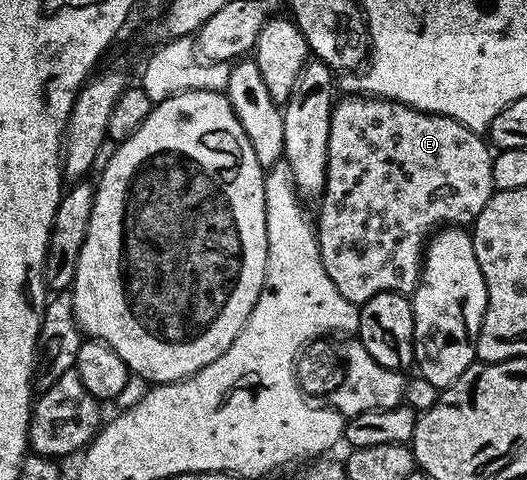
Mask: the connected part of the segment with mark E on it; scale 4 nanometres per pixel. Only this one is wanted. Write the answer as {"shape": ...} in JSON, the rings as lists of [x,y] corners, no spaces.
{"shape":[[[348,94],[345,100],[335,101],[330,118],[330,142],[328,143],[328,169],[324,183],[324,195],[318,201],[320,217],[315,217],[316,240],[320,243],[320,257],[324,273],[338,286],[338,294],[357,306],[364,304],[379,292],[403,292],[412,294],[420,281],[420,269],[424,259],[426,241],[434,230],[441,226],[468,226],[482,214],[482,206],[492,196],[492,157],[493,149],[483,135],[470,130],[462,122],[449,116],[439,116],[433,112],[423,112],[408,104],[399,104],[397,100],[386,100],[383,96],[367,94]]]}

